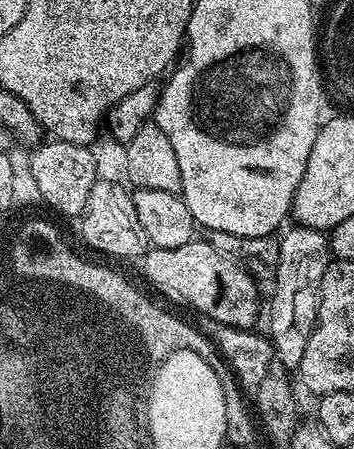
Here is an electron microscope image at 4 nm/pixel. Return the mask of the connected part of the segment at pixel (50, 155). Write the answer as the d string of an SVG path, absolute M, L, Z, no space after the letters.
M54 139L39 143L29 152L30 179L39 197L52 210L78 217L88 205L88 193L92 193L92 185L100 178L98 163L90 150L89 146L80 143L65 143L62 139Z

